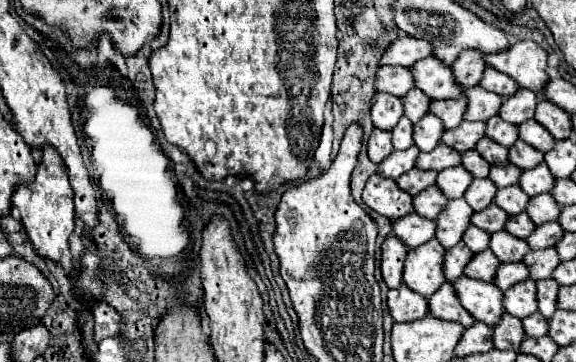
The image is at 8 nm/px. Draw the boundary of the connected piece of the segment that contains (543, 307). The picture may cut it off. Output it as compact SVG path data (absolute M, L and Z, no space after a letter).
M553 279L537 281L537 307L545 319L549 319L549 315L553 315L557 309L557 291L559 285Z

